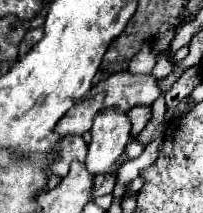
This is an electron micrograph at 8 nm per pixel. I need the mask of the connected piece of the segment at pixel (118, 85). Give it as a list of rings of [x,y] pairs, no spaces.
[[[118,72],[104,80],[98,88],[106,94],[104,106],[116,106],[122,112],[128,112],[136,104],[152,106],[154,100],[162,94],[158,78],[152,74],[134,76],[130,72]]]

